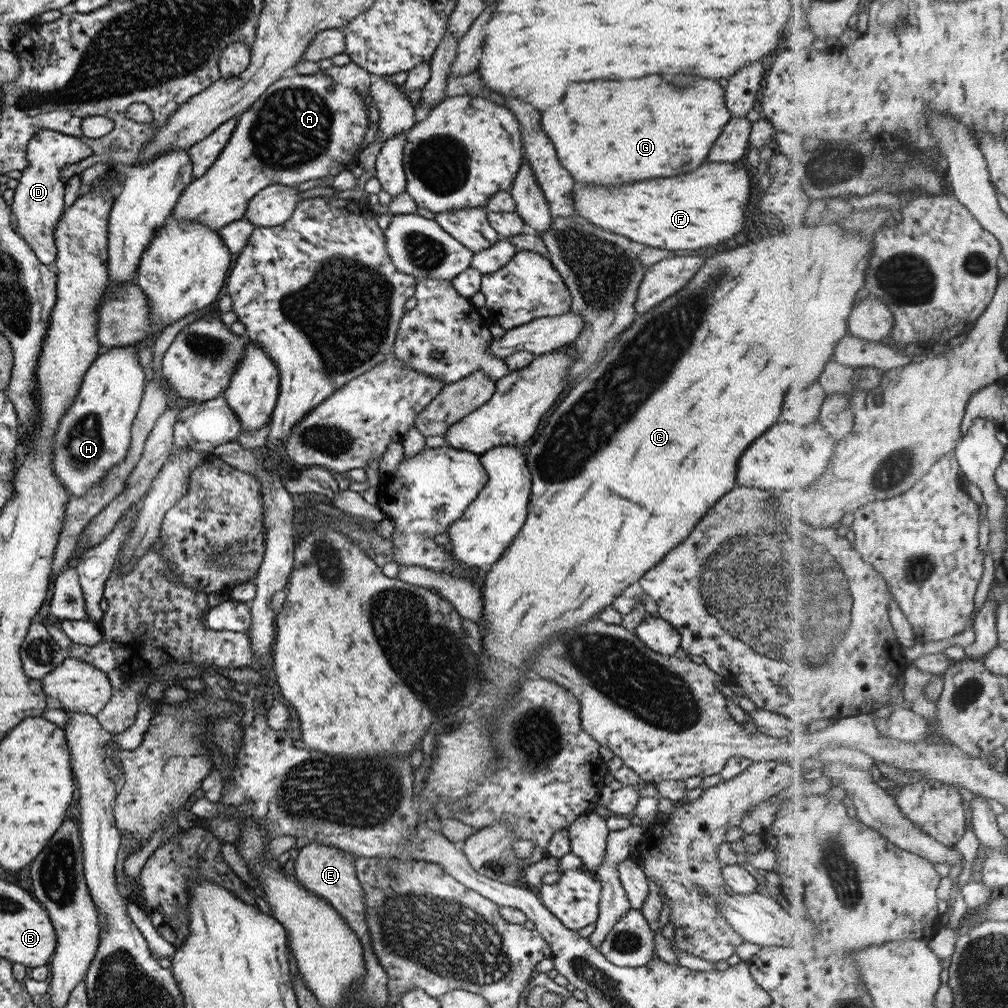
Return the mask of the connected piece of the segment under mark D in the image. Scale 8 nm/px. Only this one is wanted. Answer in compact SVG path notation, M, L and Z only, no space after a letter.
M39 129L28 140L25 154L27 163L13 189L10 214L15 217L15 232L30 246L41 264L53 262L56 255L53 231L65 207L62 199L64 183L60 179L60 170L87 157L91 157L91 150L79 139L51 129Z

